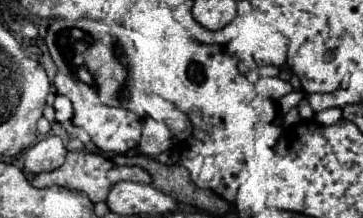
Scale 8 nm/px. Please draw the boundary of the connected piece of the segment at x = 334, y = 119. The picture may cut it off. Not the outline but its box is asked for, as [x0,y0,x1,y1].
[318,107,342,125]

